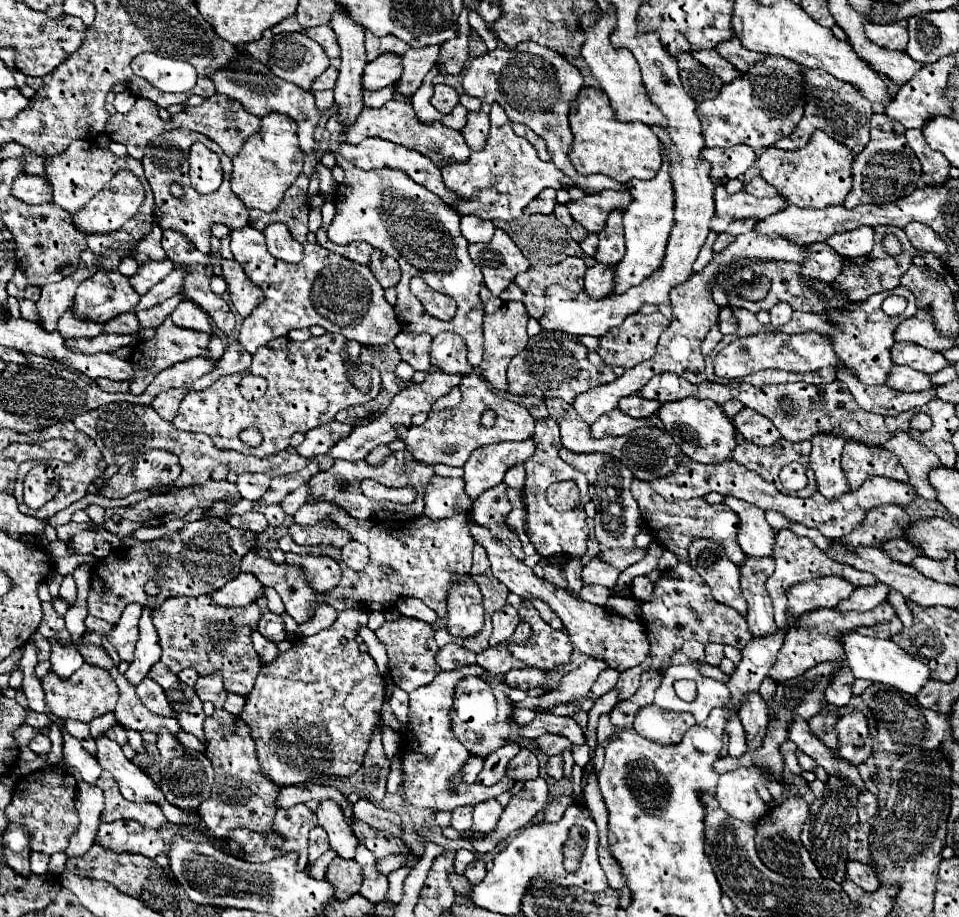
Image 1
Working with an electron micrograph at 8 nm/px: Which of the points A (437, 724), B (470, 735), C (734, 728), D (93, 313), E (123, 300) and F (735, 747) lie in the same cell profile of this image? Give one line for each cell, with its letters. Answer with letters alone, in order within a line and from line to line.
A
B
C F
D E

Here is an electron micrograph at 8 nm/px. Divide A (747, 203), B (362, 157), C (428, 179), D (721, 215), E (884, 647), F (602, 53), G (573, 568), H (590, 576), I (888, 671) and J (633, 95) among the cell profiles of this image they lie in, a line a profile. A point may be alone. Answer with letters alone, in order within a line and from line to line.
A D
B C
E I
F J
G
H

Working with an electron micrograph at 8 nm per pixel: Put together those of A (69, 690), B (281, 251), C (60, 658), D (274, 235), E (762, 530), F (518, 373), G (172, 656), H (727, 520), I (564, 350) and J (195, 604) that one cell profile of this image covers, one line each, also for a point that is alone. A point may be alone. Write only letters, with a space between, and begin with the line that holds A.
A
B D
C
E
F I
G J
H

